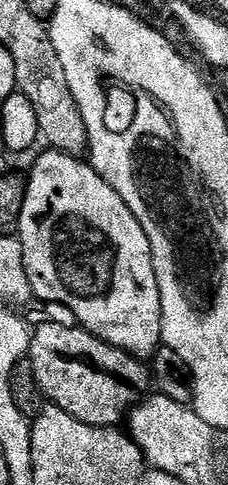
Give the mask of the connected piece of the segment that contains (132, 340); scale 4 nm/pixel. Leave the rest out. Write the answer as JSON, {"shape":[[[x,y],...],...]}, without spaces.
{"shape":[[[46,150],[46,153],[31,166],[30,172],[28,171],[24,210],[20,214],[16,239],[22,243],[24,266],[28,274],[30,291],[35,297],[38,295],[40,299],[47,300],[50,304],[59,304],[60,307],[67,308],[75,316],[73,319],[87,332],[128,354],[139,358],[150,358],[158,351],[162,344],[160,286],[156,282],[156,270],[153,269],[152,247],[149,246],[148,235],[144,234],[144,226],[140,226],[140,222],[136,220],[136,214],[132,214],[132,210],[128,210],[124,198],[120,198],[120,194],[116,194],[116,190],[112,190],[112,186],[108,186],[108,182],[104,182],[104,178],[100,178],[100,174],[96,174],[96,170],[89,162],[76,156],[70,156],[67,152]]]}

